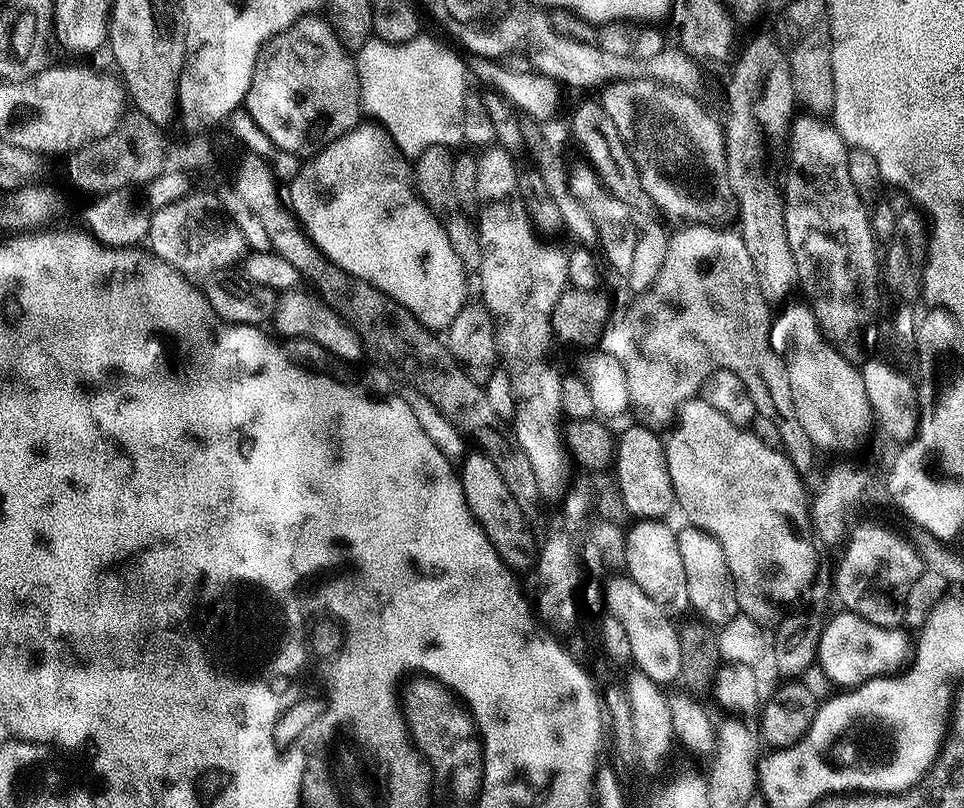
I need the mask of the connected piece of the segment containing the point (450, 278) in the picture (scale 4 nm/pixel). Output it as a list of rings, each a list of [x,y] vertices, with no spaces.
[[[361,122],[356,125],[354,130],[350,130],[342,138],[338,138],[324,148],[321,148],[305,164],[308,165],[293,178],[292,185],[288,188],[288,196],[286,192],[286,204],[303,229],[304,235],[315,244],[316,249],[326,259],[332,260],[339,268],[349,272],[351,276],[365,280],[370,286],[382,290],[385,296],[390,297],[396,304],[406,306],[410,310],[410,314],[414,314],[414,318],[418,318],[418,322],[422,322],[427,328],[433,330],[446,330],[449,328],[454,322],[454,318],[458,318],[458,310],[462,310],[462,306],[469,299],[468,276],[464,273],[466,260],[465,257],[460,256],[454,250],[454,246],[450,242],[450,238],[446,234],[443,224],[440,222],[439,215],[433,212],[420,199],[420,193],[416,191],[412,181],[414,176],[413,165],[410,163],[409,157],[405,156],[397,148],[396,143],[389,138],[388,133],[375,122]]]

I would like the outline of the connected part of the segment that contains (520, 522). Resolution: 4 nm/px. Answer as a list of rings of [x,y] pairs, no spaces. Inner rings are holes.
[[[484,450],[470,452],[463,457],[464,465],[459,465],[458,468],[460,485],[466,502],[474,514],[476,523],[483,526],[486,538],[490,538],[496,552],[507,561],[509,567],[521,570],[520,568],[528,564],[528,555],[531,552],[533,555],[538,548],[537,540],[532,538],[533,525],[524,515],[522,506],[514,502],[514,494],[510,494],[510,486],[506,486],[506,478],[502,478],[498,466],[494,466],[487,452]]]

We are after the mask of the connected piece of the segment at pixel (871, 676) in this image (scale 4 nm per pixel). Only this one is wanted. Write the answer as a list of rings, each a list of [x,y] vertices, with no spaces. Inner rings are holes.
[[[847,610],[831,621],[825,623],[818,646],[819,668],[828,676],[833,685],[847,690],[857,684],[865,684],[867,680],[875,680],[877,676],[891,676],[899,673],[910,660],[910,640],[907,631],[900,628],[883,628],[874,626],[874,622],[866,622],[866,618],[858,618],[858,614]]]

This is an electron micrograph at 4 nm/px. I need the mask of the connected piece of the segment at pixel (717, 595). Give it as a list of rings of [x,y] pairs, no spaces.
[[[686,524],[683,525],[683,529],[679,529],[677,531],[677,535],[676,535],[676,541],[678,542],[678,546],[679,546],[679,550],[681,551],[681,557],[682,557],[682,566],[685,567],[685,573],[686,573],[686,590],[687,590],[687,598],[688,598],[688,602],[689,602],[689,607],[695,612],[697,613],[697,615],[705,622],[707,622],[708,624],[712,625],[713,627],[716,628],[721,628],[725,625],[727,625],[729,622],[731,622],[732,619],[734,619],[734,617],[738,616],[740,611],[739,608],[737,606],[737,592],[734,590],[734,584],[733,584],[733,576],[730,574],[730,570],[729,567],[726,564],[726,558],[725,558],[725,554],[722,553],[722,548],[721,548],[721,544],[717,542],[716,539],[714,539],[711,535],[709,535],[708,532],[704,532],[702,531],[700,528],[696,528],[692,525]]]

